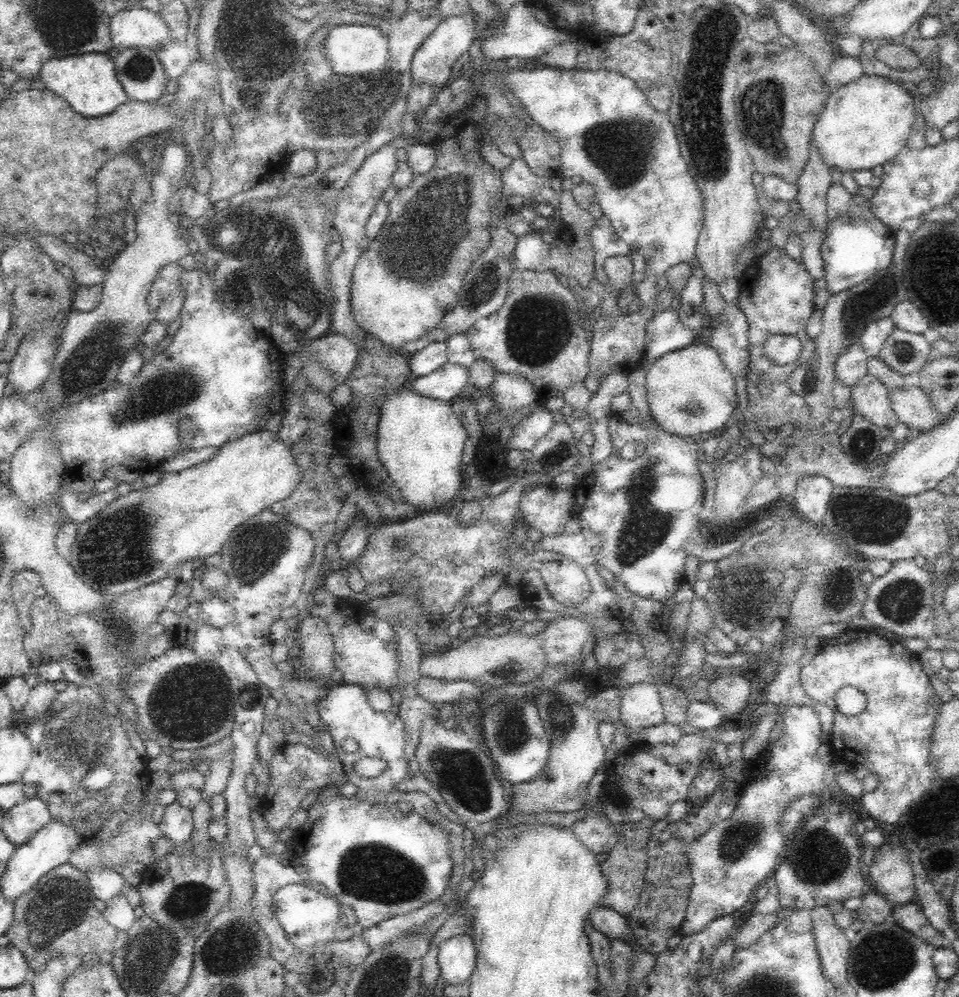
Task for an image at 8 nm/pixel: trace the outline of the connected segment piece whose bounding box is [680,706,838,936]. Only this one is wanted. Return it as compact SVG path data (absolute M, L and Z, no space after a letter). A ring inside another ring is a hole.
M788 706L788 710L780 710L780 716L784 718L782 738L762 752L768 752L770 756L764 766L764 776L742 784L740 802L730 818L714 824L706 834L684 844L694 886L686 918L680 926L680 936L698 934L716 918L724 918L734 910L740 910L756 886L772 876L782 860L780 854L784 854L786 842L786 836L782 834L782 814L790 802L822 794L836 786L838 774L832 766L822 764L818 758L818 748L822 746L818 714L810 706Z

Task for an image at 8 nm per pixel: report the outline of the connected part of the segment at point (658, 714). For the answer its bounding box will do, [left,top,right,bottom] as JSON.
[620,682,664,732]

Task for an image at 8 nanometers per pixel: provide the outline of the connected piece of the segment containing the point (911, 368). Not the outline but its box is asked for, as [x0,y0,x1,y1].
[880,328,936,374]

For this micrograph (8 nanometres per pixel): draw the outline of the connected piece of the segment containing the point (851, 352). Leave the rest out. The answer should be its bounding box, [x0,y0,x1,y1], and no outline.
[836,344,870,388]

